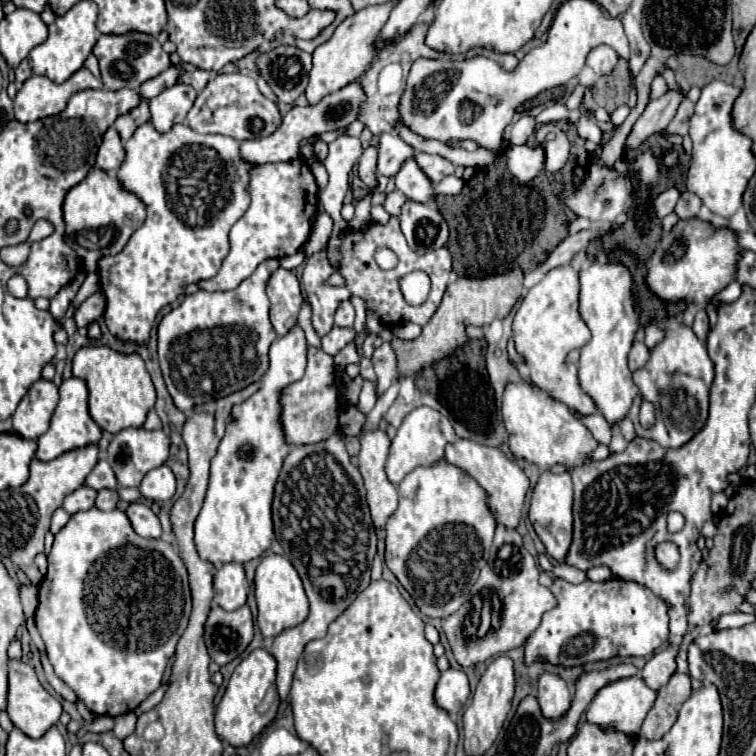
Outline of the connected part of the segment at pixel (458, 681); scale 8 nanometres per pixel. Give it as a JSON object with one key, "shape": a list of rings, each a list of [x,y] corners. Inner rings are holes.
{"shape":[[[447,669],[435,689],[435,703],[449,715],[457,715],[469,697],[469,681],[461,669]]]}

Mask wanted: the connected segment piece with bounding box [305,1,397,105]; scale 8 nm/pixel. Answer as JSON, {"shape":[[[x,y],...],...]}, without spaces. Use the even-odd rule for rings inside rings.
{"shape":[[[391,1],[385,5],[373,5],[373,7],[365,7],[365,9],[357,11],[355,15],[347,17],[341,25],[337,25],[337,29],[333,31],[329,41],[325,41],[323,45],[319,45],[313,51],[313,69],[309,71],[309,85],[305,89],[305,97],[307,97],[309,105],[319,103],[325,95],[355,81],[371,67],[373,59],[377,57],[377,53],[371,45],[375,43],[375,37],[381,31],[381,27],[387,23],[389,11],[395,3],[397,1]]]}

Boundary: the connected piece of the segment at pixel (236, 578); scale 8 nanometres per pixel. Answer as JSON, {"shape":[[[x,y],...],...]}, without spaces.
{"shape":[[[227,563],[217,569],[213,577],[213,603],[223,607],[225,611],[233,611],[247,601],[249,583],[245,577],[245,569],[239,563]]]}

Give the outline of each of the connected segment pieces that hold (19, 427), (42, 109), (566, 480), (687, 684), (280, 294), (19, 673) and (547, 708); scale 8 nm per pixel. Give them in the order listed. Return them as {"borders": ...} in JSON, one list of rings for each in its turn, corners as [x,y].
{"borders":[[[[35,381],[13,415],[15,431],[25,439],[37,439],[39,435],[43,435],[49,429],[49,421],[57,407],[57,401],[59,389],[53,381]]],[[[81,67],[65,83],[59,85],[43,75],[31,75],[13,99],[15,119],[21,123],[29,123],[43,117],[59,115],[73,93],[101,87],[103,83],[97,77],[93,77],[85,67]]],[[[543,471],[533,495],[531,495],[531,507],[529,507],[529,521],[535,529],[535,533],[539,535],[539,539],[543,541],[547,555],[563,561],[567,551],[569,551],[569,543],[571,543],[571,529],[573,529],[573,515],[571,515],[571,507],[573,507],[573,483],[571,483],[571,475],[563,473],[563,475],[553,475],[551,471]]],[[[675,673],[665,687],[659,689],[657,701],[645,717],[641,727],[641,737],[661,739],[677,721],[681,705],[691,697],[691,677],[685,673]]],[[[283,267],[275,269],[267,281],[267,297],[271,301],[271,323],[277,335],[285,335],[297,323],[303,303],[297,277]]],[[[21,659],[9,661],[9,693],[7,693],[7,715],[13,721],[17,729],[21,729],[27,737],[39,739],[51,725],[59,721],[61,715],[61,703],[51,697],[39,683],[33,667],[23,663]]],[[[545,673],[539,679],[537,701],[539,701],[539,707],[543,711],[543,717],[549,719],[549,721],[557,721],[569,711],[571,693],[569,693],[569,689],[567,689],[563,679],[559,679],[557,675]]]]}

